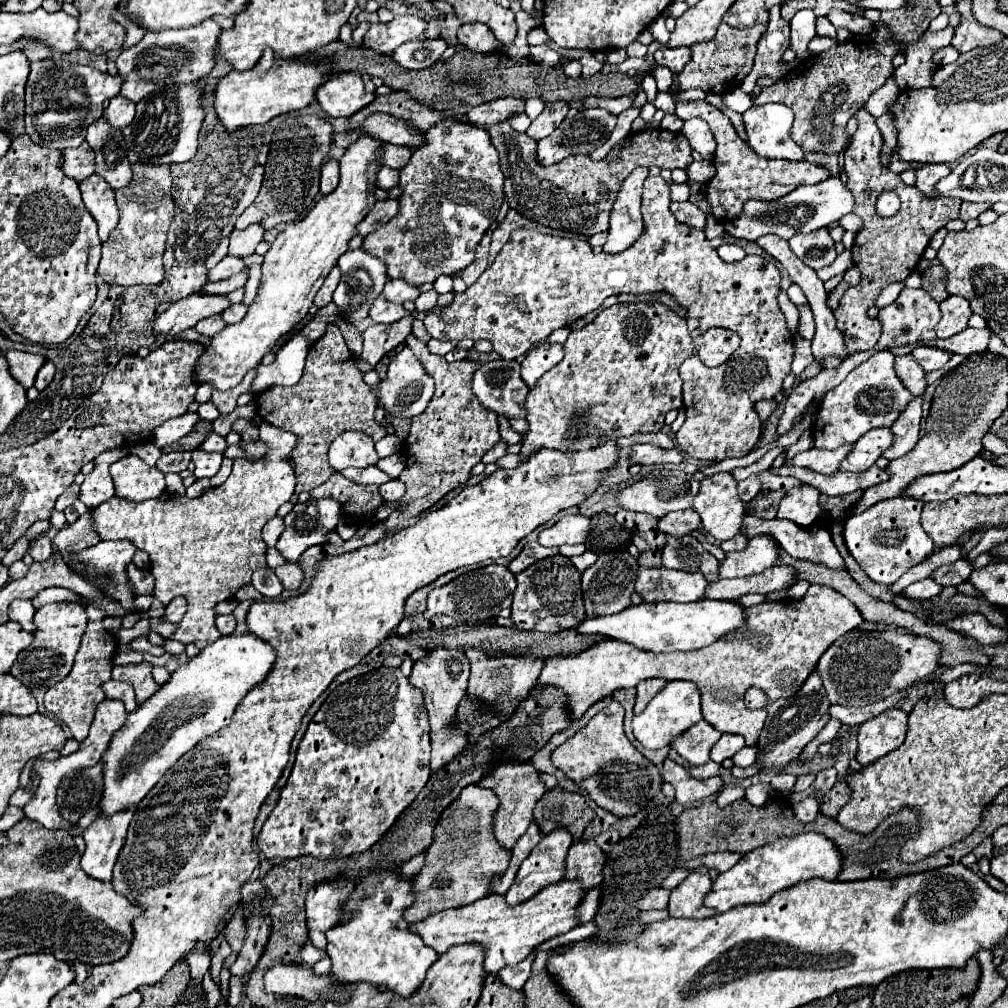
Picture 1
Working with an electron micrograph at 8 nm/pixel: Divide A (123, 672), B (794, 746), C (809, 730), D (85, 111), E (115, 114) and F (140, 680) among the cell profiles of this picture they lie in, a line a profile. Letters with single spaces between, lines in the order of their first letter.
A F
B C
D
E

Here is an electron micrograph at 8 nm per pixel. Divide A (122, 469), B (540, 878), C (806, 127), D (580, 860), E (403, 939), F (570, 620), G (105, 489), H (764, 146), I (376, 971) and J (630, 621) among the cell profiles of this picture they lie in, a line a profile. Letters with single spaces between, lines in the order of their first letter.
A
B
C
D
E I
F
G
H
J

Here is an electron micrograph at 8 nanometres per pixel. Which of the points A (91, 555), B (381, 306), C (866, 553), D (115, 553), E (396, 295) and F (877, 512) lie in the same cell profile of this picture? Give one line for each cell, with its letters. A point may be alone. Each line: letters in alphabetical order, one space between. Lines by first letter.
A D
B
C F
E

